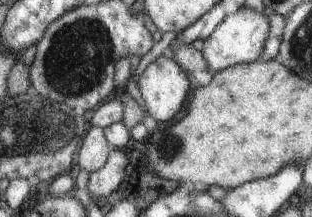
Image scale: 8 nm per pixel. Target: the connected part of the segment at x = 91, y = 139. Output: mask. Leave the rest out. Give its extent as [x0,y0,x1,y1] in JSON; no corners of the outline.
[75,125,112,174]

